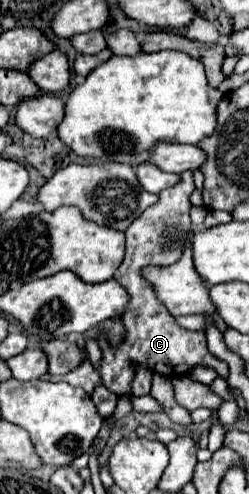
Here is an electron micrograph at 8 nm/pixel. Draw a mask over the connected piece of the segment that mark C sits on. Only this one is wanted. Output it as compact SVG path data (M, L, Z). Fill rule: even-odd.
M185 171L181 173L181 181L175 187L169 187L159 193L157 205L149 207L141 217L137 217L129 229L125 231L127 235L127 251L121 267L113 275L131 295L129 307L123 313L123 327L125 335L119 345L111 345L109 337L105 333L99 333L97 343L101 347L103 359L101 365L97 367L97 373L101 375L103 385L113 391L115 395L129 395L131 393L131 383L135 375L135 367L147 367L153 369L159 375L187 375L191 367L203 365L215 369L221 377L229 377L229 367L225 361L217 359L215 355L209 353L205 333L183 329L175 323L175 319L165 311L165 305L157 299L151 283L141 275L145 267L165 267L171 263L177 263L181 259L181 253L185 249L187 237L191 235L191 193L195 189L193 183L193 173ZM173 369L173 371L165 371Z

